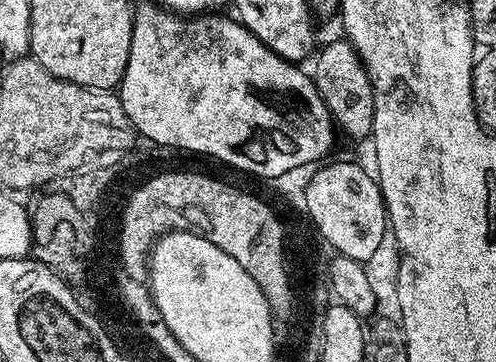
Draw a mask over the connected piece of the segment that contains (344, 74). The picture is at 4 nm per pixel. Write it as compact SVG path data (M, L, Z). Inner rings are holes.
M338 37L333 39L325 48L318 50L315 55L317 64L311 67L313 84L319 89L319 97L329 110L329 116L333 118L334 124L345 135L353 139L368 140L373 134L373 86L367 77L367 69L363 61L357 55L356 49L349 44L348 39Z

